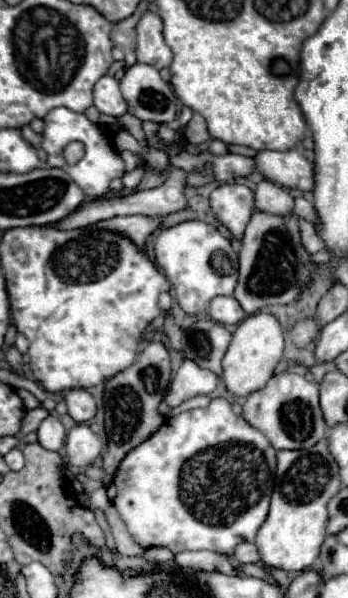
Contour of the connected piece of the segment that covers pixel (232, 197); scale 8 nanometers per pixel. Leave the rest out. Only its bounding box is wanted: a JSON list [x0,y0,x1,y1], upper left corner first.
[210,184,254,242]

